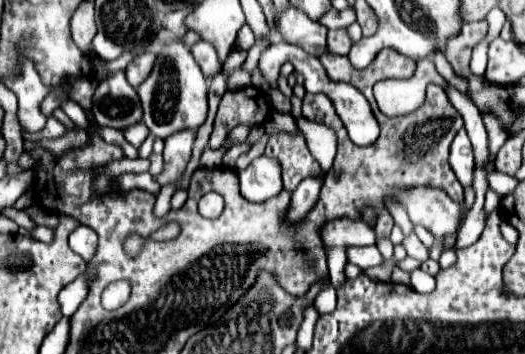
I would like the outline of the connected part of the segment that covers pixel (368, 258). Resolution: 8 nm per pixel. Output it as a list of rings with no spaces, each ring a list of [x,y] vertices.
[[[349,246],[347,248],[347,258],[351,264],[359,266],[359,268],[369,268],[369,266],[381,266],[383,264],[383,256],[377,250],[377,246],[363,246],[363,248],[355,248]]]

